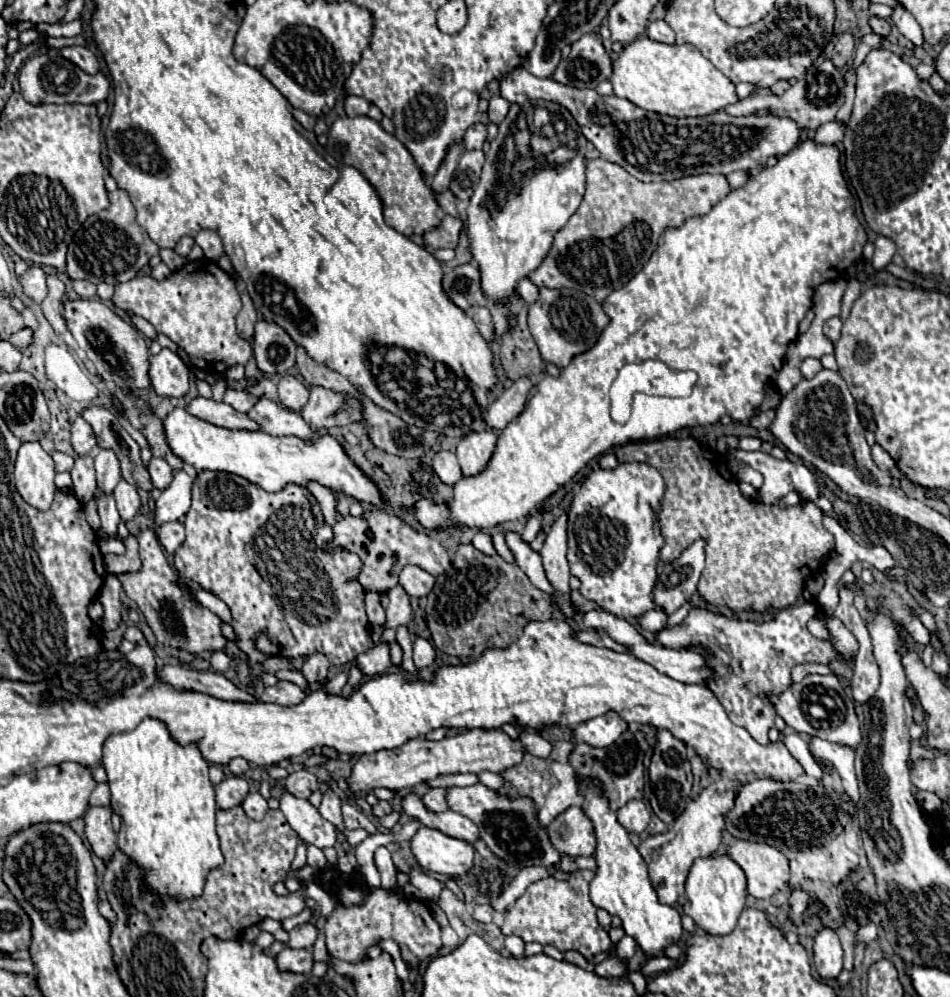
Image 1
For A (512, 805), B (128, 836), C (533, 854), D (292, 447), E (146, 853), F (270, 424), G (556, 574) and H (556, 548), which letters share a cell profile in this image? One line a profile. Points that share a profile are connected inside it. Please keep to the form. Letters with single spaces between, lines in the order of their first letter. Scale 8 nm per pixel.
A C
B E
D
F
G H

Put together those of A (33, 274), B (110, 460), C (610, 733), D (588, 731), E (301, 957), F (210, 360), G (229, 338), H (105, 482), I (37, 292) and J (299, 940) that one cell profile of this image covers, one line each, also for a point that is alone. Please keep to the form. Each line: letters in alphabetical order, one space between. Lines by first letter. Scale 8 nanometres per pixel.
A I
B H
C D
E
F G
J

